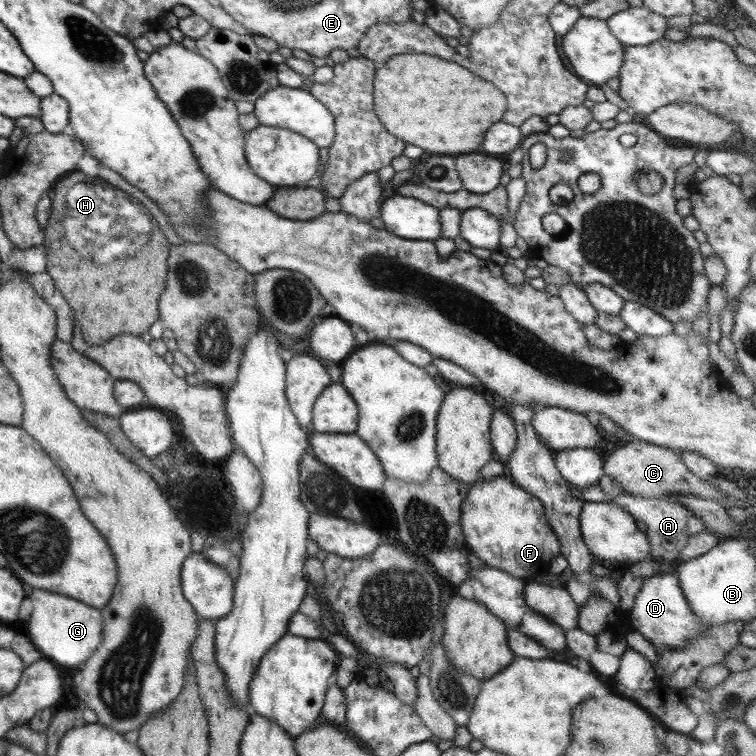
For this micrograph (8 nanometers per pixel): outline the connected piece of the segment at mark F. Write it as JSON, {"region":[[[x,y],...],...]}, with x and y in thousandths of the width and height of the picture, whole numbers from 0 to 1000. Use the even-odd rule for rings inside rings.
{"region":[[[664,630],[647,636],[631,635],[619,644],[618,656],[610,664],[610,702],[626,743],[671,758],[693,769],[724,759],[728,745],[739,735],[739,718],[721,687],[721,676],[710,659],[692,649],[688,643]]]}

